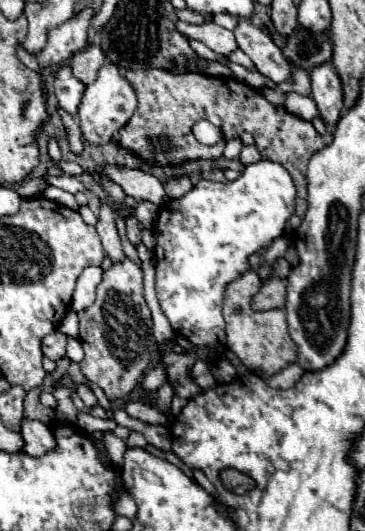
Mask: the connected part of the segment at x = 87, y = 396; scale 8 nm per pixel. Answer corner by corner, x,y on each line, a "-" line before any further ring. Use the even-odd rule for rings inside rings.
80,384
80,386
76,386
76,392
78,392
78,396
82,398
82,402
86,404
86,408
92,408
92,406
96,406
98,402
96,402
96,396
94,396
94,392
86,386
86,384

